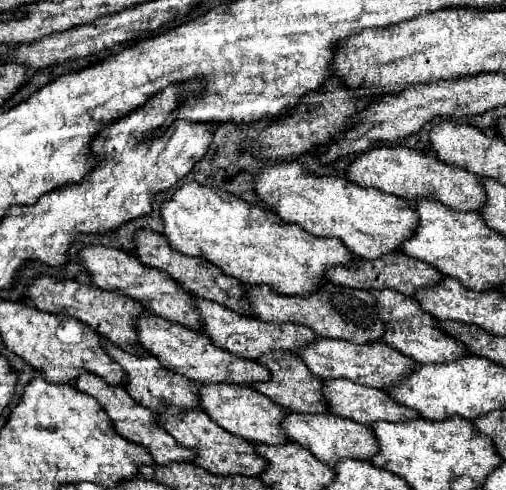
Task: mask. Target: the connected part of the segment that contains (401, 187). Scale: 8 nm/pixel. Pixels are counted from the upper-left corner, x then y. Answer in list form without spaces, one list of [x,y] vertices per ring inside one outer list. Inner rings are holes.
[[[388,146],[388,148],[372,148],[364,154],[360,154],[350,166],[348,166],[348,178],[360,186],[372,186],[380,192],[394,194],[406,200],[416,198],[436,198],[438,202],[446,204],[448,208],[456,212],[480,212],[486,204],[484,186],[480,184],[480,178],[458,168],[452,164],[446,164],[438,160],[432,154],[422,154],[406,146]]]

